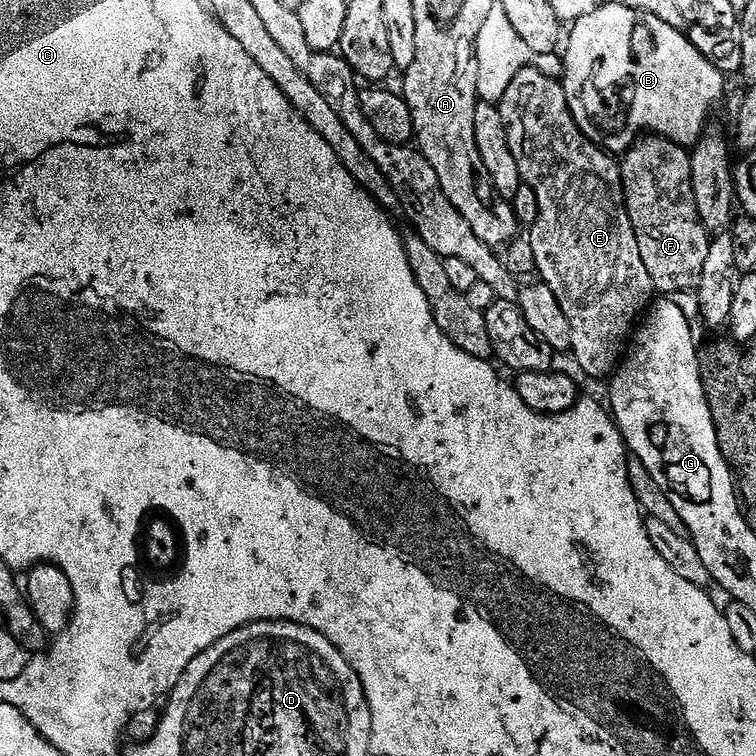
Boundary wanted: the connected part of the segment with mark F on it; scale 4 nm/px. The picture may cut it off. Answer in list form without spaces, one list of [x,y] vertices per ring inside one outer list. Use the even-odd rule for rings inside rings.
[[[644,134],[623,153],[619,165],[624,201],[653,289],[660,294],[699,289],[702,270],[706,266],[710,233],[701,222],[698,206],[694,202],[689,149],[664,136]]]

